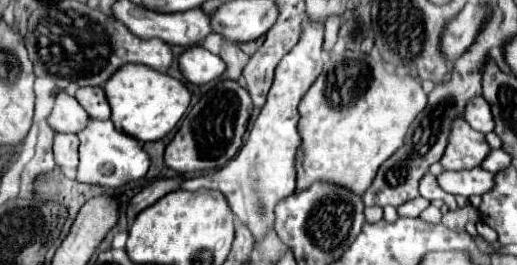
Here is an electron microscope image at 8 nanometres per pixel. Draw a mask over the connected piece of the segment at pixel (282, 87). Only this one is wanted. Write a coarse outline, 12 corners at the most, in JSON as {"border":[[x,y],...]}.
{"border":[[305,20],[219,190],[255,240],[295,192],[297,106],[323,68],[323,20]]}

